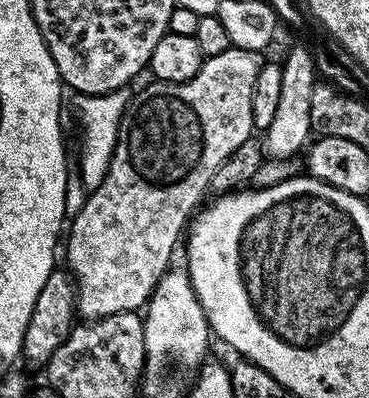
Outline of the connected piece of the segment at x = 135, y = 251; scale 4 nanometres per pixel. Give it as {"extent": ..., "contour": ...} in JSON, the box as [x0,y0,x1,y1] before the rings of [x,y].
{"extent":[65,46,264,320],"contour":[[[231,46],[225,49],[225,53],[217,53],[217,57],[204,59],[201,69],[189,81],[151,81],[148,87],[140,89],[139,95],[130,96],[121,117],[113,161],[109,161],[105,181],[84,198],[66,232],[65,267],[75,280],[75,306],[84,320],[139,311],[150,299],[159,279],[172,266],[175,242],[178,239],[180,242],[189,216],[204,202],[203,194],[208,194],[213,173],[217,173],[217,168],[229,153],[233,153],[233,149],[237,149],[237,145],[252,138],[253,85],[257,85],[257,73],[264,62],[264,56],[258,51]]]}

